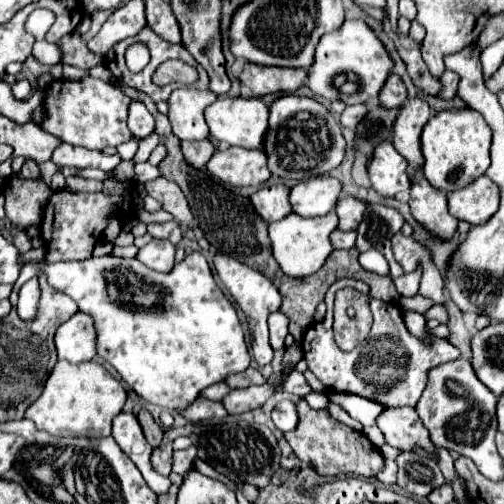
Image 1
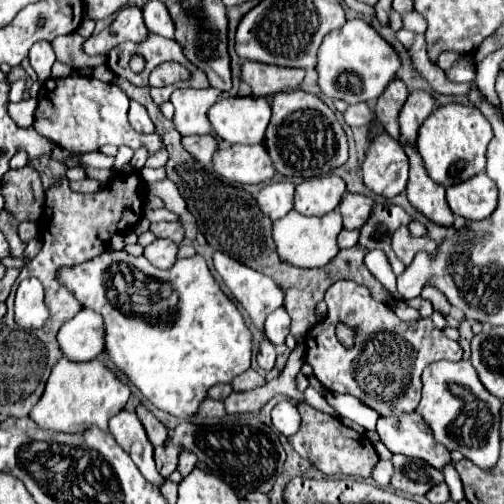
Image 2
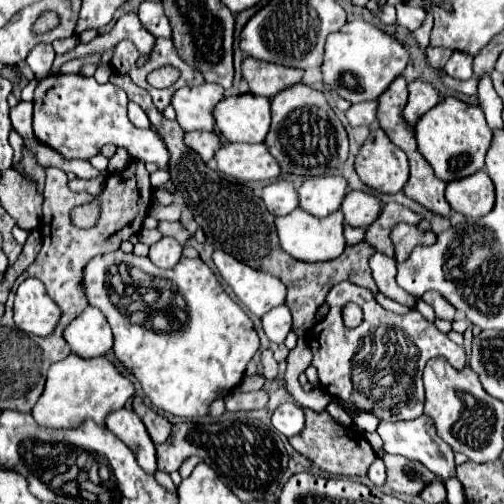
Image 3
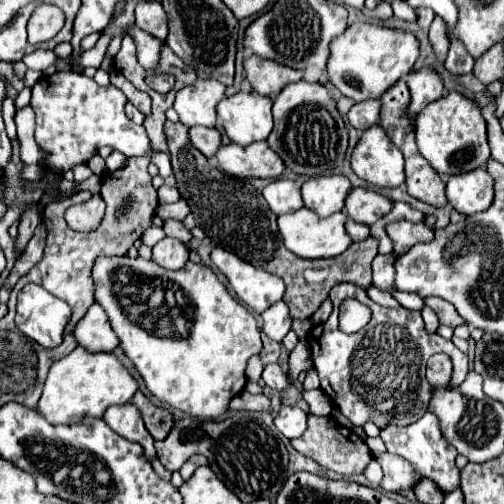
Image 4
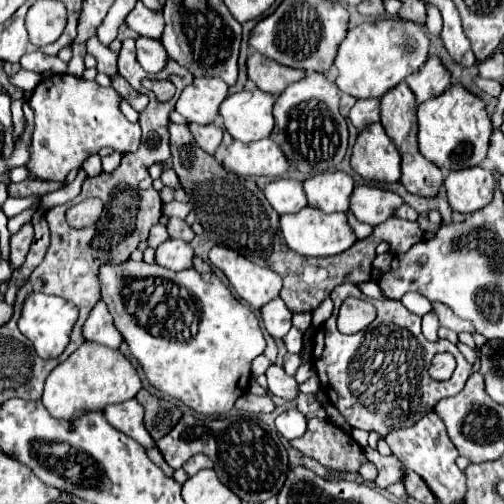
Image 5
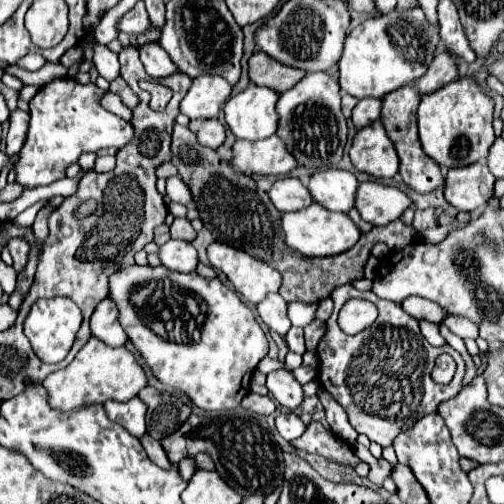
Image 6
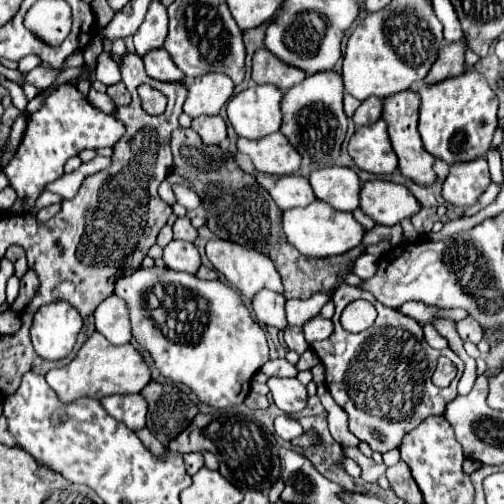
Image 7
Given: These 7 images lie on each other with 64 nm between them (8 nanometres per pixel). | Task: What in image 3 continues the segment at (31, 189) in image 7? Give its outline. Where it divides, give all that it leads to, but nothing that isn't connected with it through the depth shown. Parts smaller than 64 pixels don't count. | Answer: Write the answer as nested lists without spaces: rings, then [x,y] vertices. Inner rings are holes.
[[[56,74],[40,80],[34,92],[34,136],[64,158],[90,160],[104,144],[128,150],[136,160],[156,162],[158,168],[168,166],[168,150],[154,130],[136,128],[126,116],[128,96],[114,84],[98,84],[94,78],[80,74]]]

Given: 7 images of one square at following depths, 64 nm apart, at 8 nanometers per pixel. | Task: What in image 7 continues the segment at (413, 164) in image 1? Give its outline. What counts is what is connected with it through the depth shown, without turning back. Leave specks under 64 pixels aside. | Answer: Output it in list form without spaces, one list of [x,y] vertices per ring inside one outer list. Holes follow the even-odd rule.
[[[446,44],[440,50],[438,60],[434,62],[434,66],[430,68],[428,76],[424,78],[424,84],[438,84],[446,78],[454,78],[460,76],[464,72],[464,44]]]

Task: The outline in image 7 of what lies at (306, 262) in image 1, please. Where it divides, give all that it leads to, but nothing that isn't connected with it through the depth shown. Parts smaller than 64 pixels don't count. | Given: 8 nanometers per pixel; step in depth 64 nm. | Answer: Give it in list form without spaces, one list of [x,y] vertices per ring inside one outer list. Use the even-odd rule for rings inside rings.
[[[314,200],[310,206],[304,206],[304,208],[286,210],[284,232],[288,236],[288,242],[296,246],[304,256],[310,256],[310,258],[326,258],[326,256],[344,254],[356,244],[360,244],[364,236],[364,228],[352,218],[350,212],[338,212],[320,200]]]

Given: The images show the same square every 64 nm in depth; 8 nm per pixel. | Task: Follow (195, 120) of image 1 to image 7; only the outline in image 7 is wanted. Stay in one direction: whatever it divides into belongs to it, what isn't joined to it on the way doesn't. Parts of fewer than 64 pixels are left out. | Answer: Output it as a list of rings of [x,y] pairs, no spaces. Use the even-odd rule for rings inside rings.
[[[204,74],[188,82],[184,112],[190,118],[220,114],[220,108],[230,100],[234,90],[232,80],[224,74]]]

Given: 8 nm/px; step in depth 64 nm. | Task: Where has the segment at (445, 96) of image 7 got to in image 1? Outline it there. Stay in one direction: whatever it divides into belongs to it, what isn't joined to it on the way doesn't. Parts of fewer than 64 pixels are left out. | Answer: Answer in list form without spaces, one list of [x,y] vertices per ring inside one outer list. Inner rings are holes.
[[[472,108],[438,112],[428,120],[428,124],[422,130],[422,154],[426,160],[422,172],[426,180],[446,194],[464,188],[466,184],[472,184],[488,170],[490,138],[490,128],[484,116],[480,116],[480,112]]]

